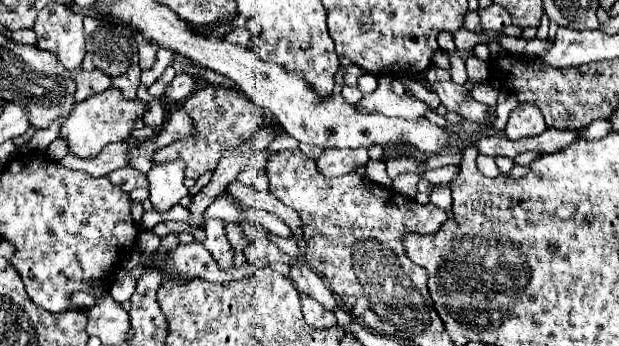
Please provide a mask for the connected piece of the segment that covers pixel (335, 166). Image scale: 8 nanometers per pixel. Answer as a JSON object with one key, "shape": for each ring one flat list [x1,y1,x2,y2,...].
{"shape":[[329,148,329,150,323,150,323,154,315,162,321,176,335,178,335,176,349,174,359,164,367,164,367,160,369,160,367,148,357,148,357,150]]}

